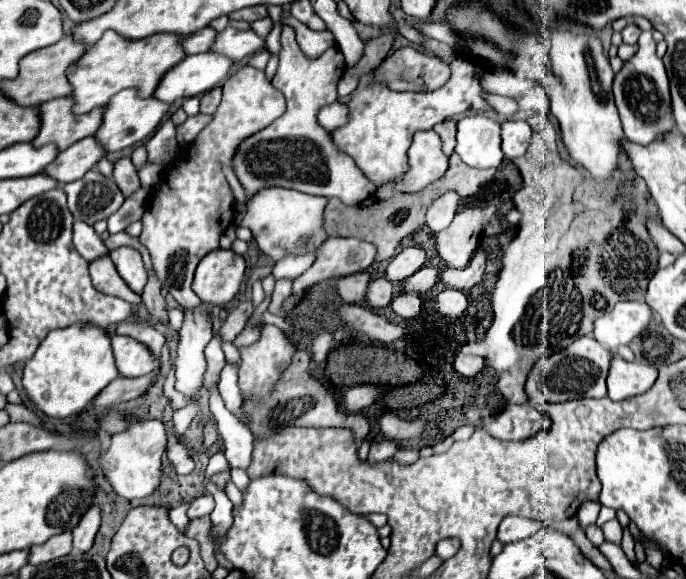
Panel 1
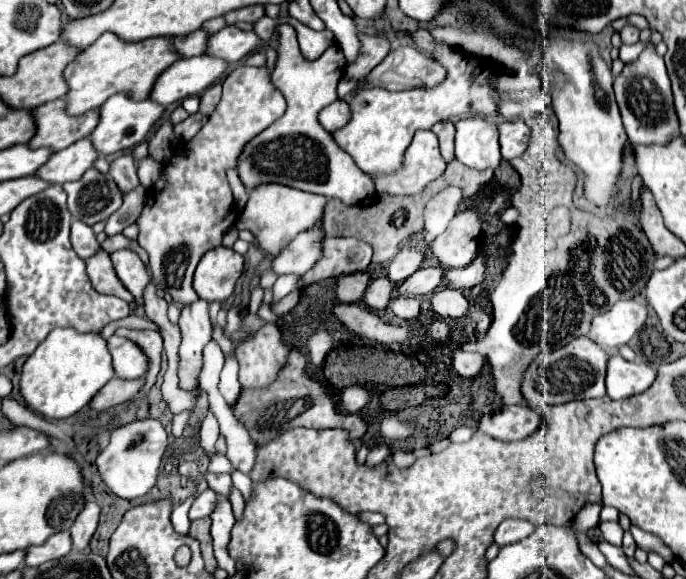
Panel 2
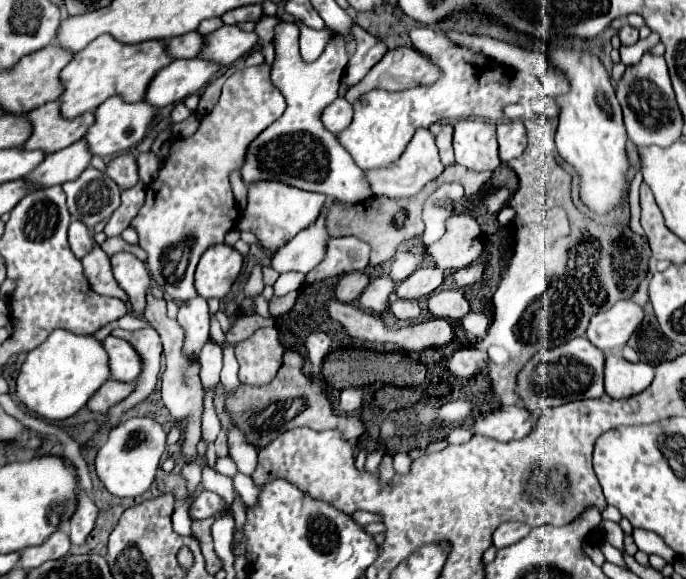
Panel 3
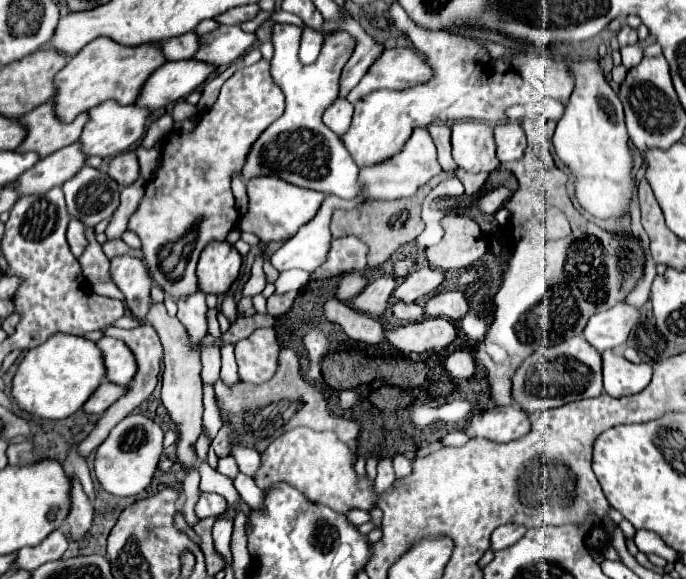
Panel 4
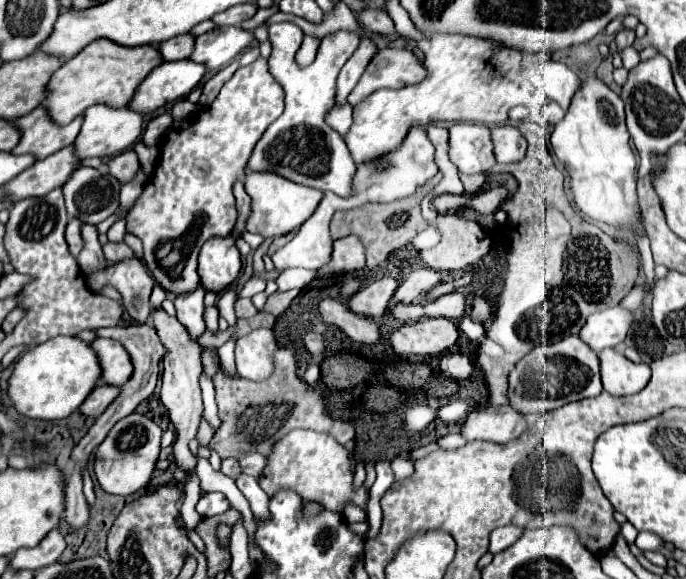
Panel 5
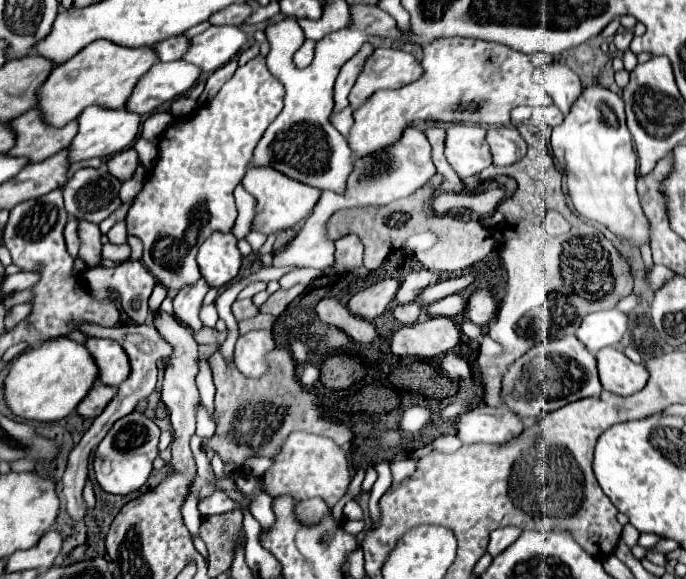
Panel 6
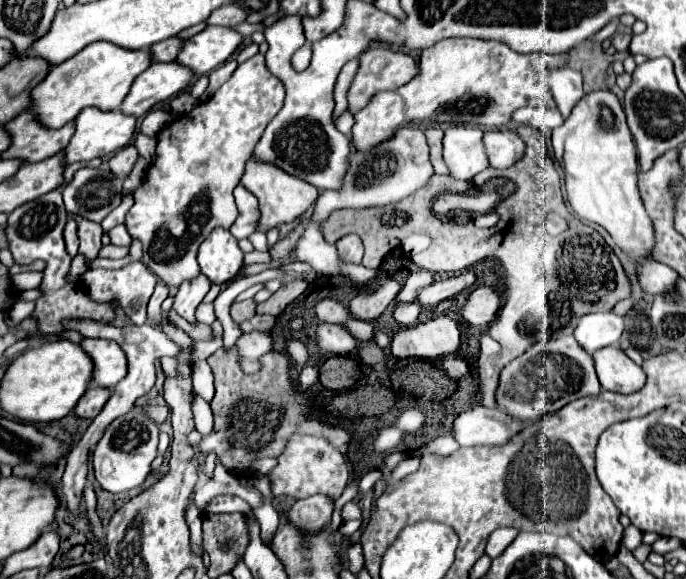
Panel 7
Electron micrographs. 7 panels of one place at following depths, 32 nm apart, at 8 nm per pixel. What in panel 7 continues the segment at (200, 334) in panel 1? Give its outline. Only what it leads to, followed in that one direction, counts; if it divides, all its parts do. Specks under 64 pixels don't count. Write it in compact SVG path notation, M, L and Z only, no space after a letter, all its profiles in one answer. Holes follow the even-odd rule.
M198 274L194 280L186 280L180 284L180 290L174 298L174 310L186 318L188 322L196 322L194 310L210 290L210 280L204 274Z

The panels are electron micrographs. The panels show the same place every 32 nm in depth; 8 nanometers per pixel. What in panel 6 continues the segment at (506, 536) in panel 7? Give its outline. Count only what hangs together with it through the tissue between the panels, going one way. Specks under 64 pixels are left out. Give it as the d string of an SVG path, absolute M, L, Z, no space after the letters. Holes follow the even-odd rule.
M506 526L506 528L498 528L490 534L490 544L488 544L488 554L490 556L498 556L500 552L504 552L518 536L520 536L520 528L514 526Z

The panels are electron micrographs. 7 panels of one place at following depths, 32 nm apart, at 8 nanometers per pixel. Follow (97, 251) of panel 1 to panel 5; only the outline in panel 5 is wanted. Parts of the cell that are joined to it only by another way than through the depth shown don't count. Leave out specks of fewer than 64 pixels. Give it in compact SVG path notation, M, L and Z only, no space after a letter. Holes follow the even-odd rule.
M72 218L66 226L66 242L68 242L68 248L72 252L72 256L78 256L78 252L82 250L82 236L80 236L80 226L82 222Z

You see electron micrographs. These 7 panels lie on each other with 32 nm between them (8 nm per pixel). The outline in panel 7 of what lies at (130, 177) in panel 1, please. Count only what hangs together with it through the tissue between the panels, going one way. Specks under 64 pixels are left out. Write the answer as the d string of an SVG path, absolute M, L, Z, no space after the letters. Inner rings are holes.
M128 144L128 148L122 148L120 152L116 152L116 154L108 160L108 164L110 164L110 170L112 170L116 176L126 178L126 176L130 174L130 170L132 170L136 158L138 158L138 150L134 148L134 144Z

